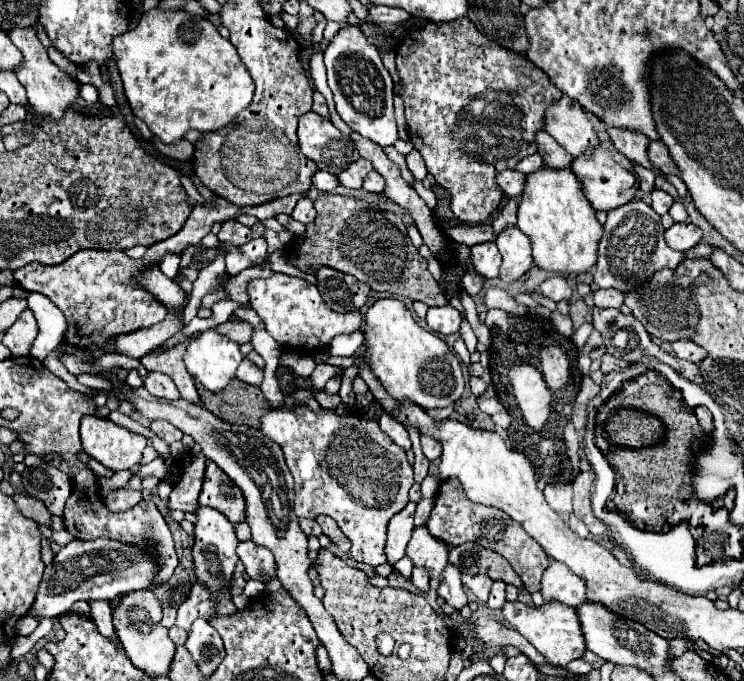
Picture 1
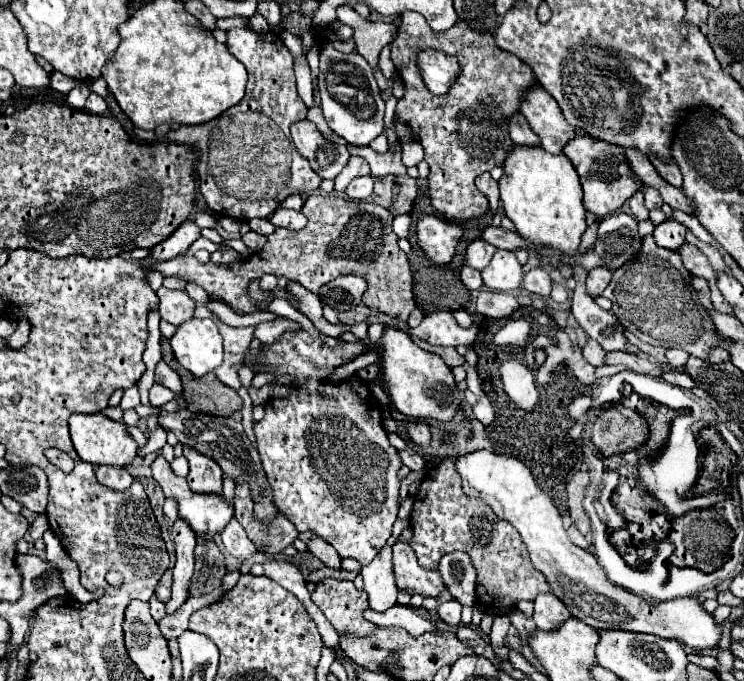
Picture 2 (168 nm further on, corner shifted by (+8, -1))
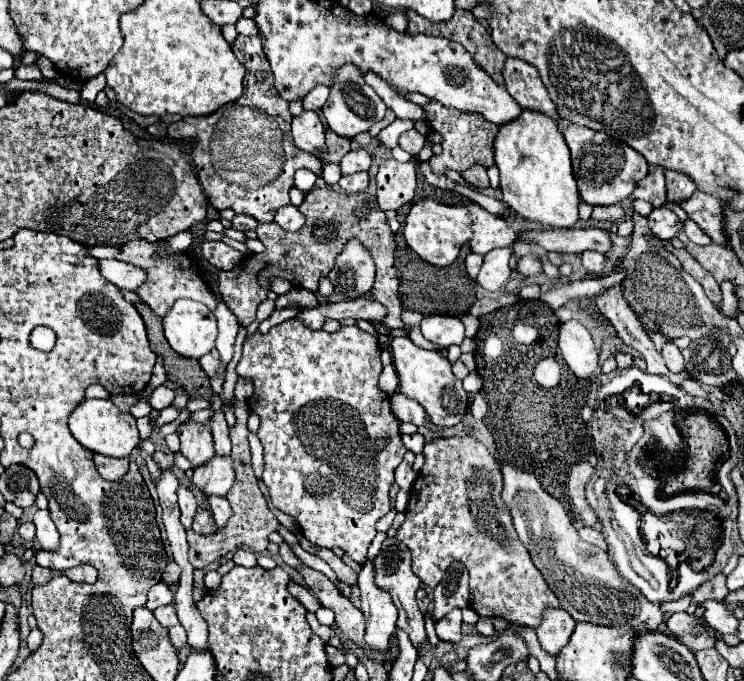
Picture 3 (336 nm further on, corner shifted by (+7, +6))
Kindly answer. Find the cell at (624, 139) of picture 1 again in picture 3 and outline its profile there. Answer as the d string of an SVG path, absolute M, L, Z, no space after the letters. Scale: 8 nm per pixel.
M697 189L695 195L681 201L679 205L685 209L691 221L695 221L707 235L711 235L715 243L723 245L727 241L723 235L723 207L717 197Z

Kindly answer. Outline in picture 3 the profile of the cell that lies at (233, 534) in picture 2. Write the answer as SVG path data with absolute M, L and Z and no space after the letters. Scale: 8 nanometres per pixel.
M213 497L213 499L209 499L209 503L211 503L211 511L213 511L213 519L215 519L217 527L223 529L233 515L229 501L225 497Z

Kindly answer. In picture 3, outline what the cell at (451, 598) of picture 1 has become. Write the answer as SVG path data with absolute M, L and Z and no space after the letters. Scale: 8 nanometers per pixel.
M453 609L441 621L437 621L437 635L441 641L461 641L461 609Z

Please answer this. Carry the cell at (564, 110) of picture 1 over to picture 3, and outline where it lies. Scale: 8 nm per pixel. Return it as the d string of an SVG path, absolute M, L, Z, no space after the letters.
M509 57L505 63L505 87L509 91L509 95L523 107L529 111L539 111L547 117L551 117L553 121L561 121L555 103L551 101L537 69L521 59L513 59Z

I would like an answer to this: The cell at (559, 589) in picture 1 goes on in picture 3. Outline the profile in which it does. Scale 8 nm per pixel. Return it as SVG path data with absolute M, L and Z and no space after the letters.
M545 607L541 615L541 623L535 631L541 647L547 653L557 655L557 651L569 641L573 627L575 627L575 621L567 611L563 611L561 607Z

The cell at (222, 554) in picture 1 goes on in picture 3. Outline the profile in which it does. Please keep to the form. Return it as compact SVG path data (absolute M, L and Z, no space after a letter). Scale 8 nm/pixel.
M215 455L215 459L195 469L191 477L191 487L201 491L205 497L213 497L213 495L225 497L233 487L233 479L235 479L235 471L231 459Z

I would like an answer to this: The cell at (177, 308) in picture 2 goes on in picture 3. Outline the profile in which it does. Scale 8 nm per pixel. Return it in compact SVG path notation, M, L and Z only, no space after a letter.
M137 241L137 243L127 243L125 247L121 247L121 255L119 255L117 259L127 261L127 263L133 263L133 265L137 265L137 267L143 267L143 269L149 273L149 279L139 287L137 295L139 295L157 315L165 317L177 299L193 299L193 301L205 303L211 311L217 309L217 295L215 295L215 293L205 285L205 281L199 277L199 271L195 269L195 263L193 263L193 259L191 259L189 255L181 253L181 255L173 255L173 257L157 257L153 243Z

